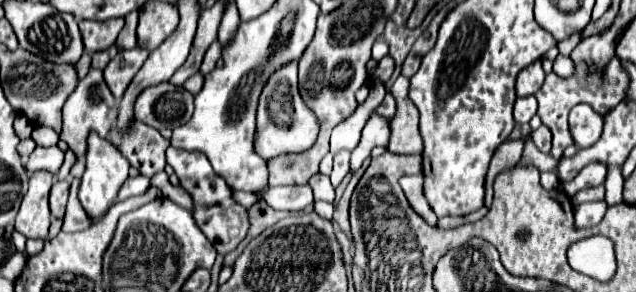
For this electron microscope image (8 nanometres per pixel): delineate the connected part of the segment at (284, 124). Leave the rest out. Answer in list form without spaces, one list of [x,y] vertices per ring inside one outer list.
[[[297,60],[283,64],[275,70],[265,82],[259,106],[257,106],[257,134],[255,134],[255,150],[261,158],[269,160],[283,152],[299,152],[313,146],[319,132],[319,122],[311,110],[303,104],[297,88]]]

